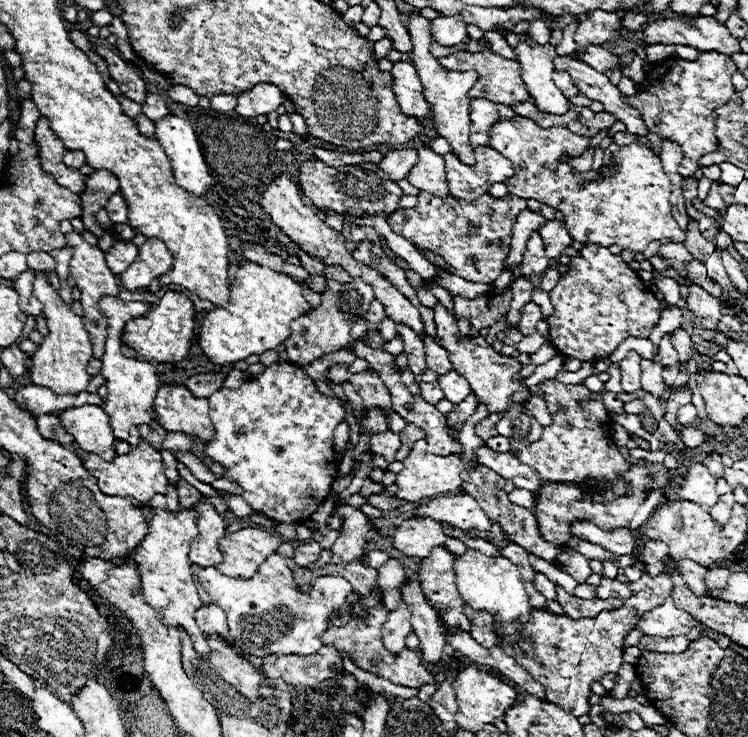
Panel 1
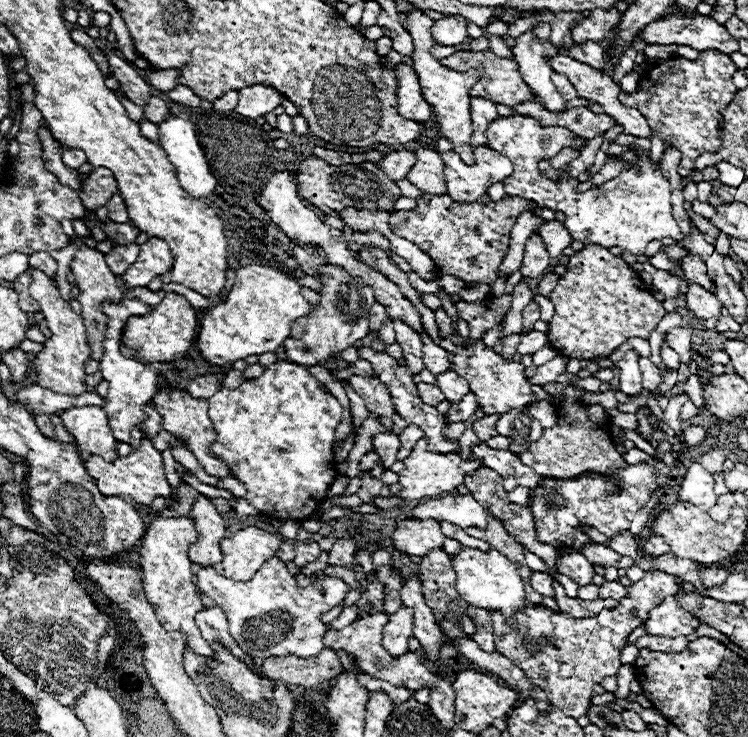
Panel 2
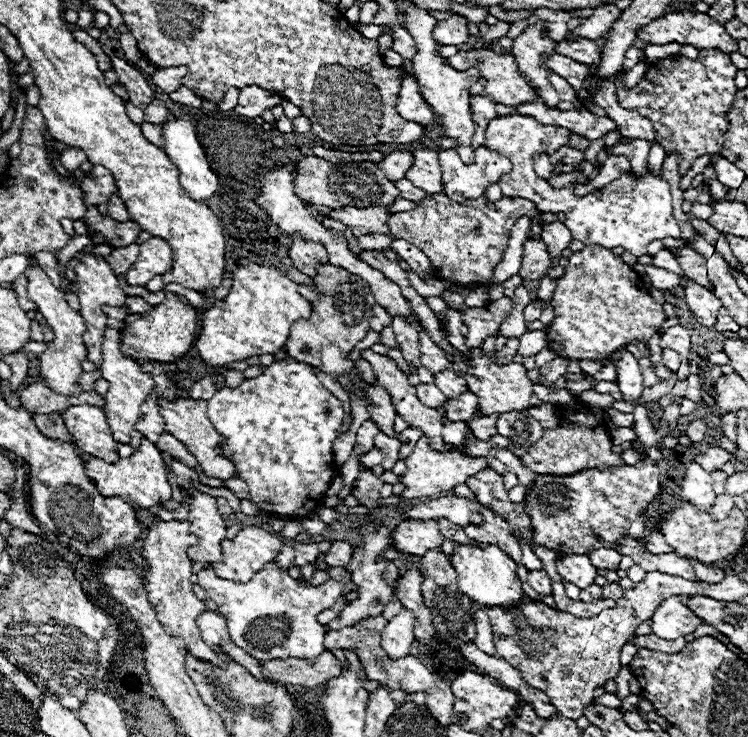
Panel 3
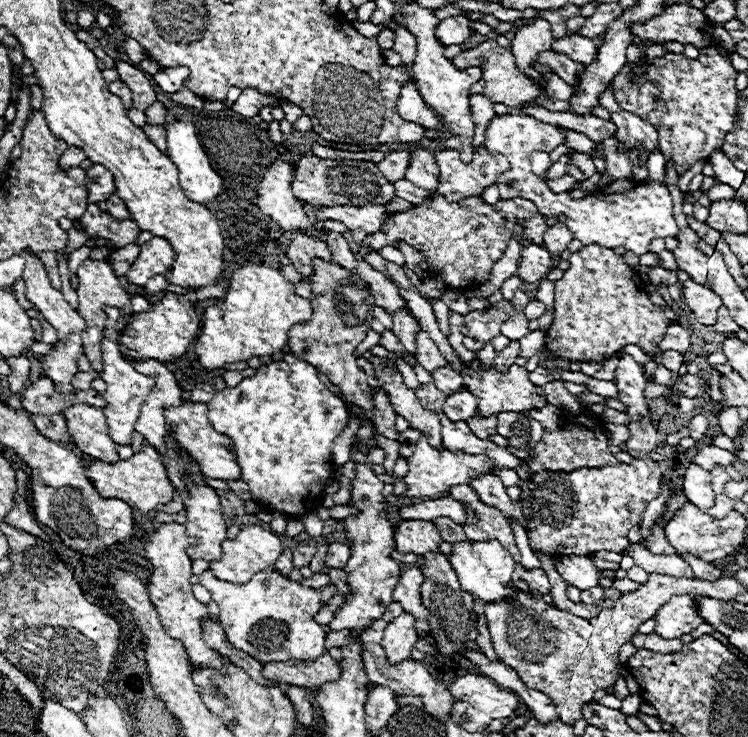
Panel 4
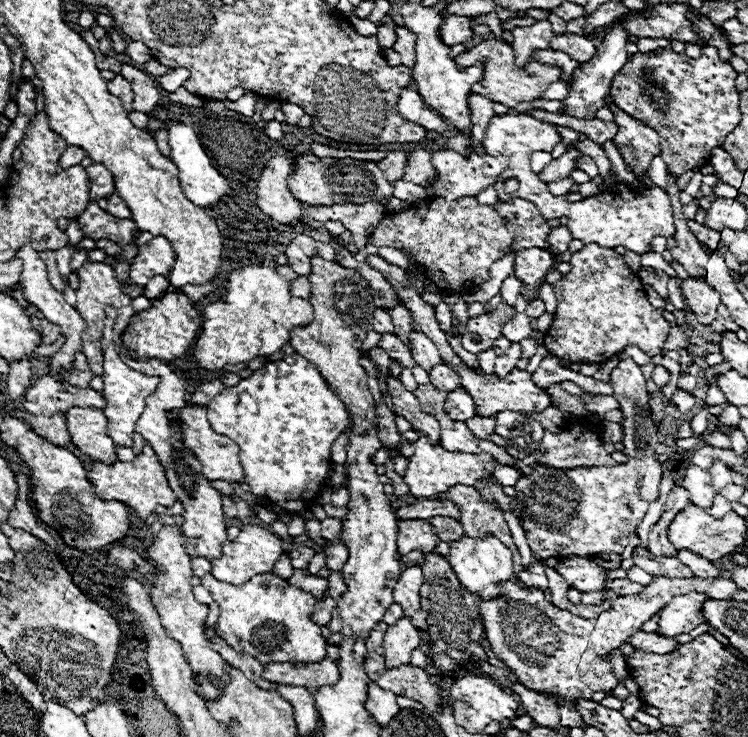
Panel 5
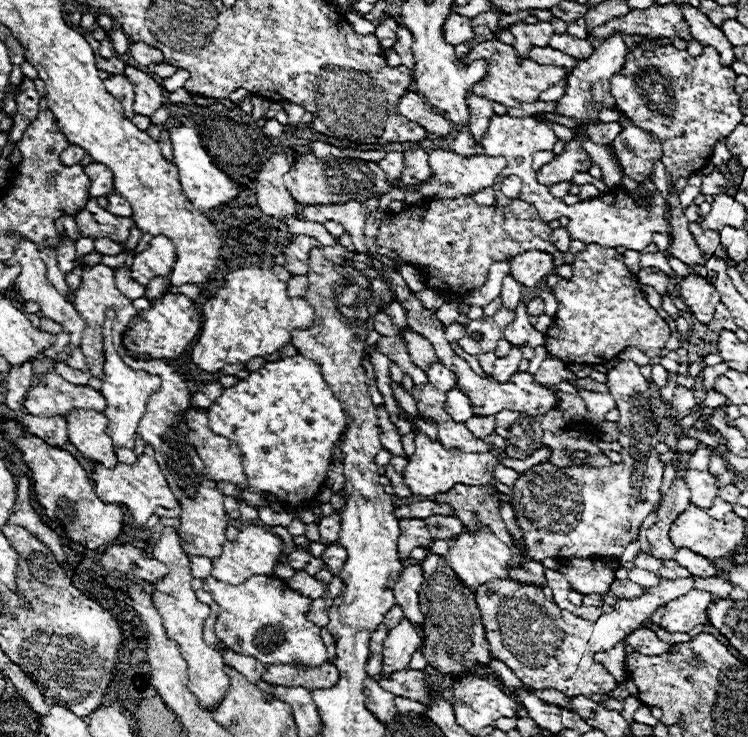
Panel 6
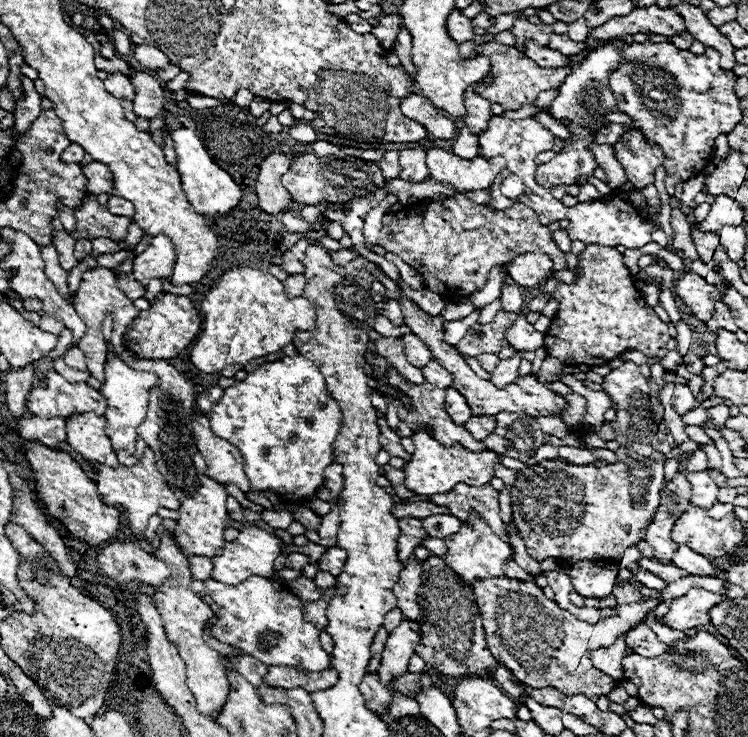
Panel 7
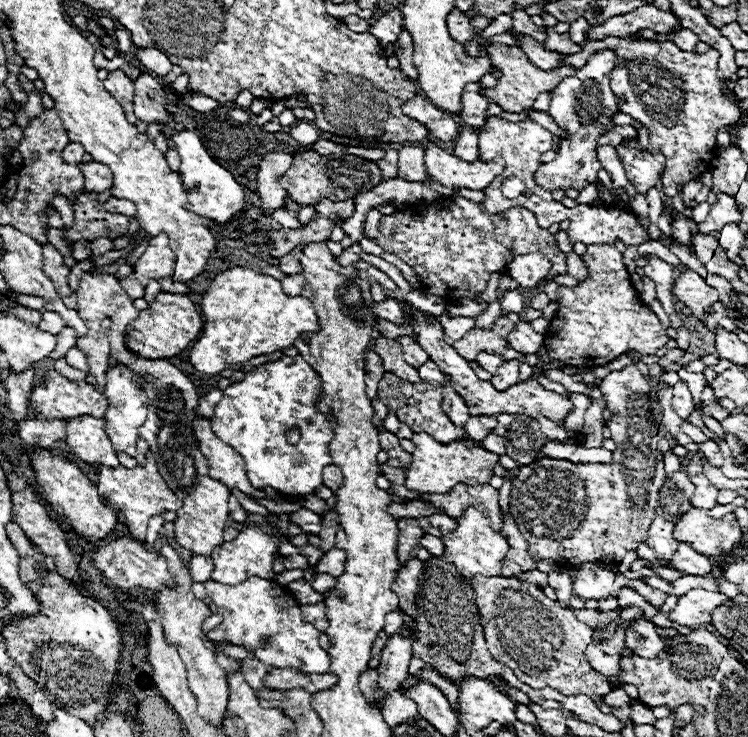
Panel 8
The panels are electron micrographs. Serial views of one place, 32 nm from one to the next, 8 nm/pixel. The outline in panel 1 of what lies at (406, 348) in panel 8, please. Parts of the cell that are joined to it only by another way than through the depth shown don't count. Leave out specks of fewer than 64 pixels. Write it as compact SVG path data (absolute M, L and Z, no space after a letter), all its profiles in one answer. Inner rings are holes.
M426 336L424 346L426 346L426 366L432 372L444 374L444 372L452 370L452 362L448 358L448 352L438 342L434 342L430 336Z

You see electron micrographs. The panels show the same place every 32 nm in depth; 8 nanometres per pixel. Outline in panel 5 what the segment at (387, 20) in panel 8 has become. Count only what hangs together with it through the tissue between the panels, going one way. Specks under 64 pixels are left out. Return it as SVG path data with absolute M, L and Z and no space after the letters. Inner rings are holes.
M386 22L380 26L376 38L380 40L382 48L392 48L392 44L396 42L396 32L394 32L394 22Z

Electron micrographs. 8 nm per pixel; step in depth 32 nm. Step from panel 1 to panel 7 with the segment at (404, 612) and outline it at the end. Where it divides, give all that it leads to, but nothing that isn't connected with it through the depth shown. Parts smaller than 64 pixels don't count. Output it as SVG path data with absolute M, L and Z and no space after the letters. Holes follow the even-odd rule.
M402 620L396 630L392 630L384 642L382 652L382 666L380 666L380 682L392 682L400 672L408 670L408 662L414 654L414 646L420 642L416 630L408 620Z

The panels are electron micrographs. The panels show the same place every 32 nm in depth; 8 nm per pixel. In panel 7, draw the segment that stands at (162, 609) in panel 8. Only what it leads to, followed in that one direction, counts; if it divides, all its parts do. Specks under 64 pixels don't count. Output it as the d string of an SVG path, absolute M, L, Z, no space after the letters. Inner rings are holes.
M164 532L160 538L160 546L154 550L154 556L164 560L170 568L170 576L158 586L158 590L154 592L152 600L162 616L162 624L166 630L168 640L172 640L178 648L180 648L180 656L184 656L186 666L188 666L188 688L190 692L196 696L198 704L200 704L200 712L208 714L208 716L216 716L216 712L222 708L222 704L226 702L228 696L228 678L226 678L226 670L220 662L220 654L216 650L212 650L204 640L202 640L202 628L204 622L212 616L212 610L208 608L208 604L204 604L192 590L190 590L190 582L192 582L192 574L190 574L190 564L188 558L180 552L178 544L176 544L176 536L170 532Z

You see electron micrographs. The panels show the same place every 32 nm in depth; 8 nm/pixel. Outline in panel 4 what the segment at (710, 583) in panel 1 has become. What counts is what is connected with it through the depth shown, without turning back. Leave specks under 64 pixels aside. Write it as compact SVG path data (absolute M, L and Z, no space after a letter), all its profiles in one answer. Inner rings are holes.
M684 554L682 558L688 560L688 564L692 566L694 574L696 574L696 578L702 578L702 580L718 580L718 578L722 576L722 570L714 568L712 564L708 564L708 562L704 562L704 560L696 558L696 556L688 556L688 554Z

